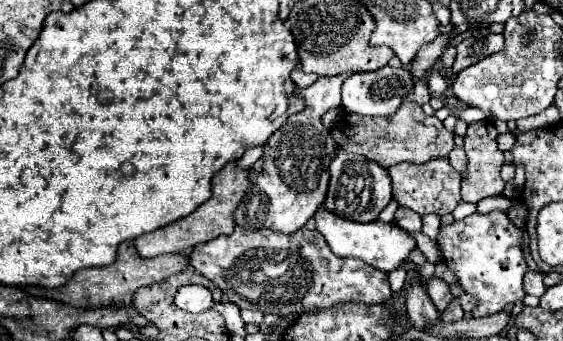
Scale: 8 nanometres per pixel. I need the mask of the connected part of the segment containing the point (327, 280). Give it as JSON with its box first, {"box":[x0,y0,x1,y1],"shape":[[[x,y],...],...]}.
{"box":[190,229,392,315],"shape":[[[242,229],[194,247],[190,265],[216,283],[224,297],[240,309],[284,315],[322,311],[336,303],[386,303],[392,297],[388,275],[360,259],[336,257],[318,231],[300,229],[284,235],[274,229]]]}

